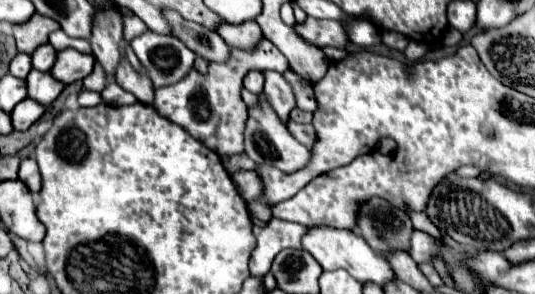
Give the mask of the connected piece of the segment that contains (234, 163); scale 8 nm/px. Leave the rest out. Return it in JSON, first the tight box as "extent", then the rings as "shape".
{"extent":[221,154,257,174],"shape":[[[246,154],[235,156],[221,156],[221,160],[229,174],[241,168],[248,170],[255,169],[257,167],[257,164]]]}

